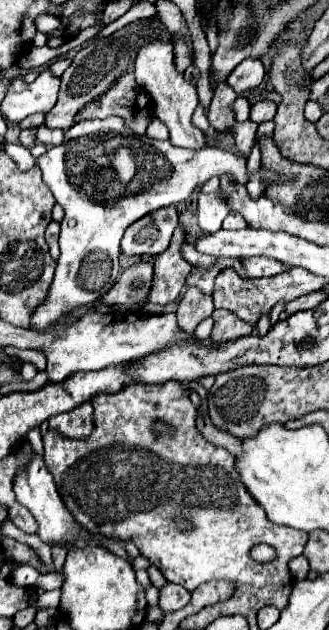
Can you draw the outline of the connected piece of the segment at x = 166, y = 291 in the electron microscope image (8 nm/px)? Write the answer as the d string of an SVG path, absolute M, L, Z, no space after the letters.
M178 224L166 252L162 252L154 258L154 284L152 284L148 302L164 306L164 304L176 300L178 294L182 292L182 288L186 284L186 276L192 268L180 254L180 248L184 242L186 242L186 232Z

